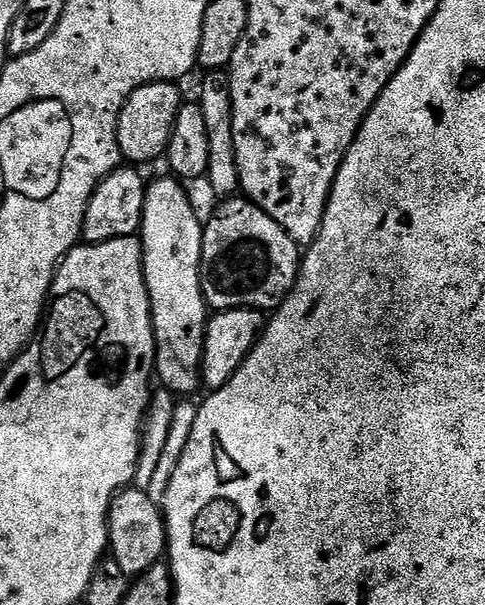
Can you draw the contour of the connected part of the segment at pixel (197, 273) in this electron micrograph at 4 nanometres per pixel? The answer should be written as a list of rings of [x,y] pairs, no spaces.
[[[178,178],[147,183],[143,206],[143,276],[151,302],[155,334],[155,370],[164,388],[176,397],[194,396],[203,377],[203,346],[209,308],[201,289],[201,249],[204,220],[199,220],[187,191]]]

